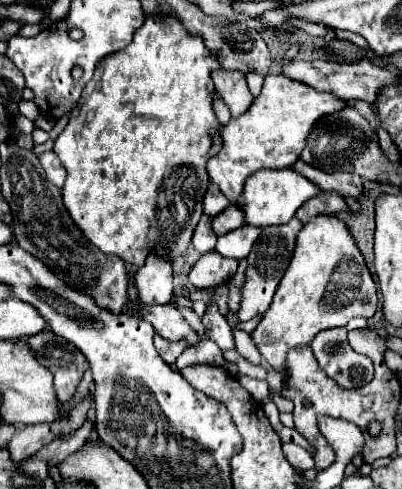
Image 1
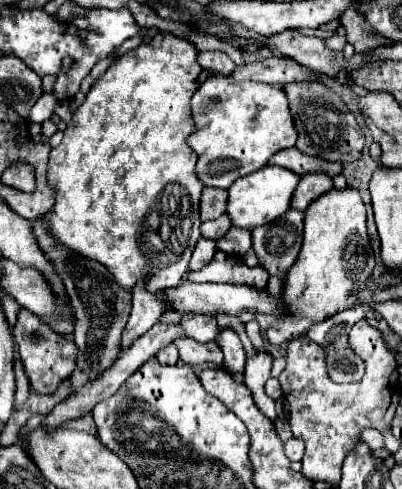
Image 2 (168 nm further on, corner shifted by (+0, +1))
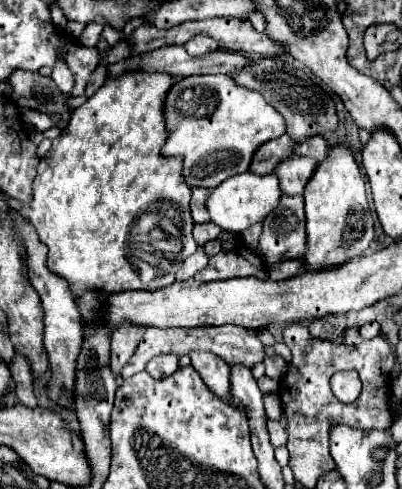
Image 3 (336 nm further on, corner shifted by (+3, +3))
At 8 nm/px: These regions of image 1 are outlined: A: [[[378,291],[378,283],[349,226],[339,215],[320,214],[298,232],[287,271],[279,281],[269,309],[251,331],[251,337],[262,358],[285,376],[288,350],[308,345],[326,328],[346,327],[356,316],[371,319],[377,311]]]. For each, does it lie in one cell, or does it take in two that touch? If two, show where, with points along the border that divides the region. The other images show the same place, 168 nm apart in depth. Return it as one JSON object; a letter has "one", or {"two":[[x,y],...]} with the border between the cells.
{"A":"one"}

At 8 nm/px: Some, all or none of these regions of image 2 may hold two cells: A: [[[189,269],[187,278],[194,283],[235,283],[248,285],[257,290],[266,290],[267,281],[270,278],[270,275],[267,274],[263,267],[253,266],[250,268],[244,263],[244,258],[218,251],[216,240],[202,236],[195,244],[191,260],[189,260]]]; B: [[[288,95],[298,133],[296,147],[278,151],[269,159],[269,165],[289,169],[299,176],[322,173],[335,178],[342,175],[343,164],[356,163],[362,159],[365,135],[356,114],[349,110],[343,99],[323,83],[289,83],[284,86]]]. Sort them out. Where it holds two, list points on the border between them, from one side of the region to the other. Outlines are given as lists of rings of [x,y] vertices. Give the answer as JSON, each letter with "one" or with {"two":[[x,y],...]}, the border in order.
{"A":{"two":[[217,250],[202,267],[190,270]]},"B":{"two":[[295,147],[314,157],[337,161],[342,164]]}}

